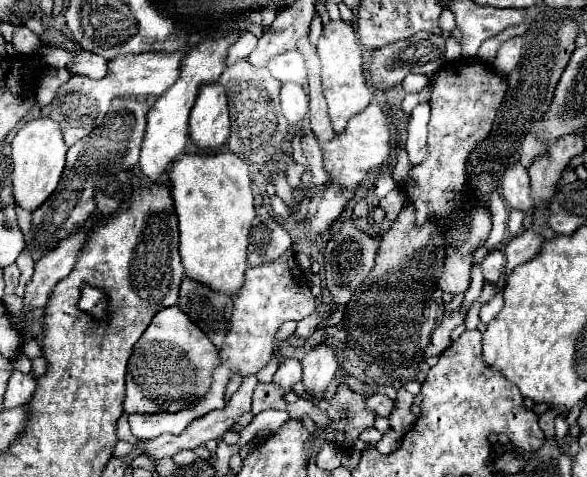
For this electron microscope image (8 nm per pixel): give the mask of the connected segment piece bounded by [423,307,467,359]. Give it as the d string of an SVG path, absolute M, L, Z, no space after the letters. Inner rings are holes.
M461 307L461 309L453 311L451 315L443 317L443 321L439 323L439 327L437 327L437 329L433 331L433 335L431 335L431 343L429 343L427 351L423 353L423 359L427 359L427 357L437 357L437 355L441 355L441 353L449 347L451 331L453 331L457 325L463 323L465 313L467 313L467 311Z

